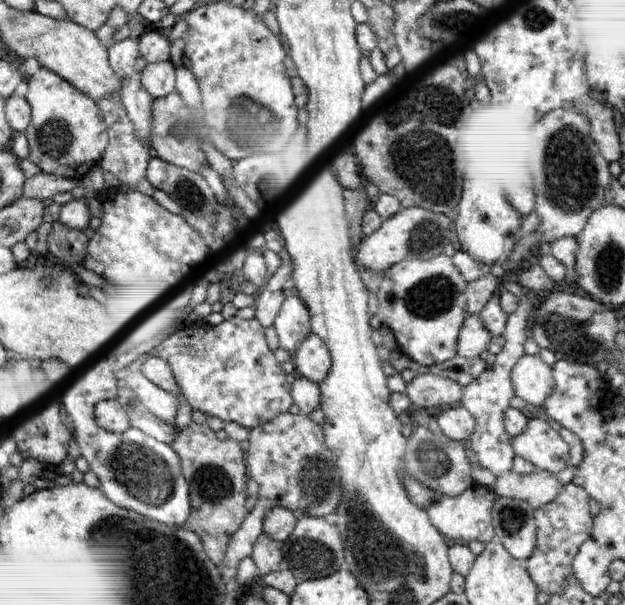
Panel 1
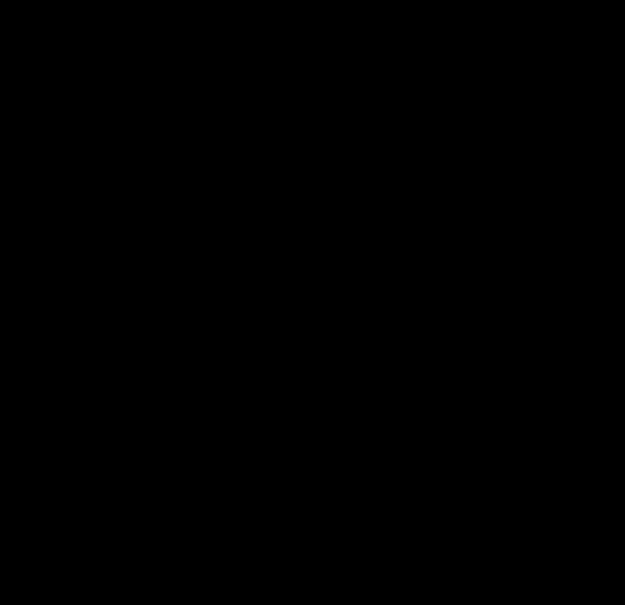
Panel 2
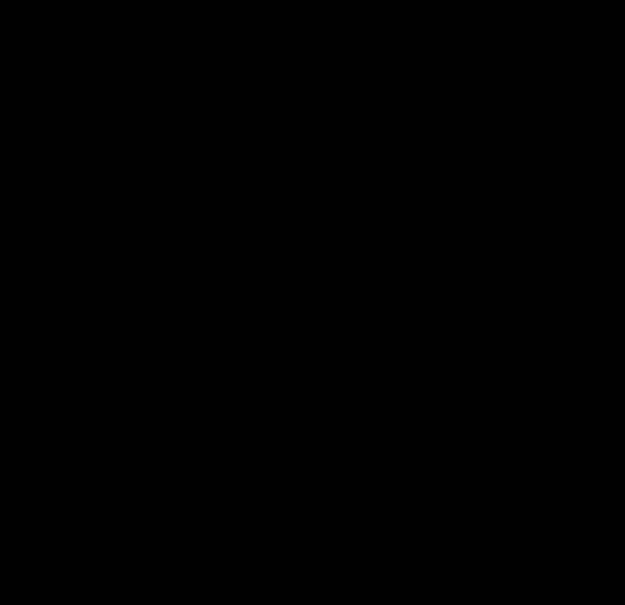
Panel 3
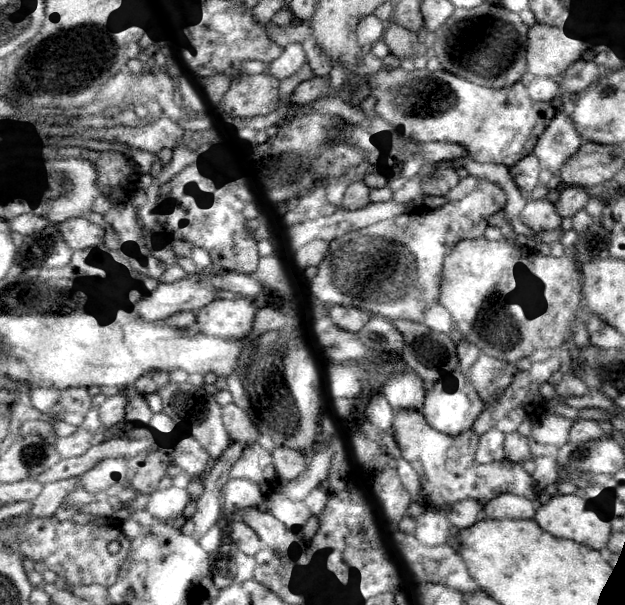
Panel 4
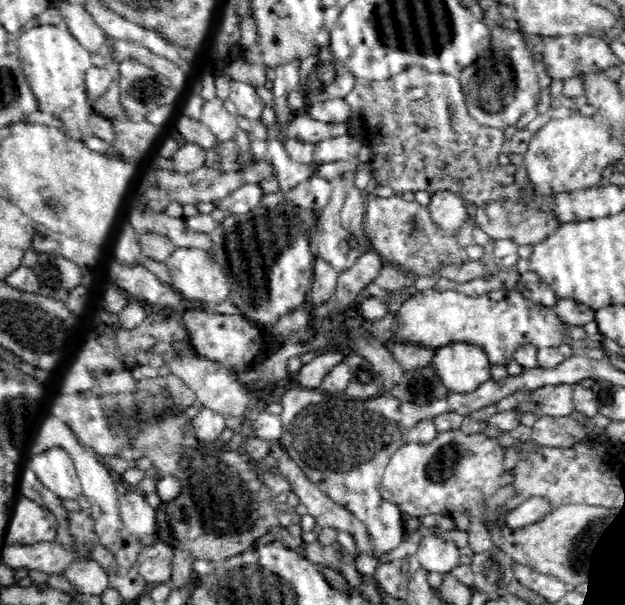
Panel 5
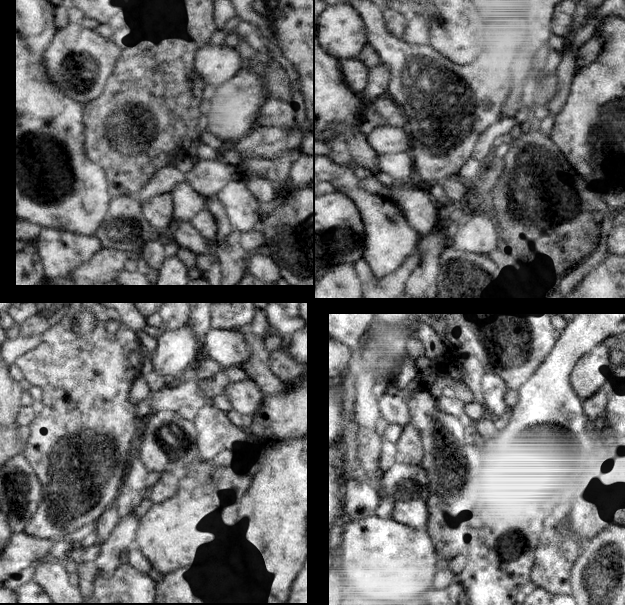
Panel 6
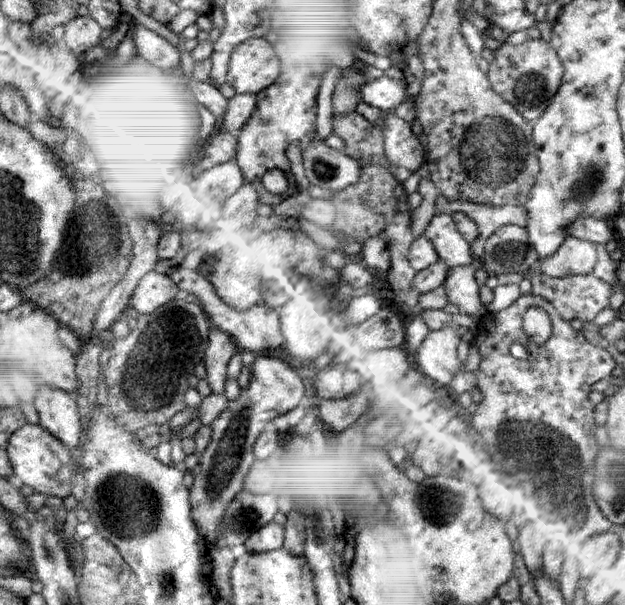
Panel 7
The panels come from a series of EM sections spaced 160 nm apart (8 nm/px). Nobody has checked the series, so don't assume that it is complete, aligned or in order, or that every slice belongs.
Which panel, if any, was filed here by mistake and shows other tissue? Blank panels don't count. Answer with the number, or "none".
none

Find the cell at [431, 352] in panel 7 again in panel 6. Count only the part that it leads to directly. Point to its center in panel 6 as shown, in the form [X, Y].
[175, 349]

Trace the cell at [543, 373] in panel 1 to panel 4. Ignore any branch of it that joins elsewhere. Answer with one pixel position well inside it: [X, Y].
[167, 504]

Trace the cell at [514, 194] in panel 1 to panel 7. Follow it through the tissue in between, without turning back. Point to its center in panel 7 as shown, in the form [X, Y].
[454, 251]

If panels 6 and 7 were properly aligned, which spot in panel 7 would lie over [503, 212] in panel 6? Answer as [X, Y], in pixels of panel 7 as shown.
[126, 270]

